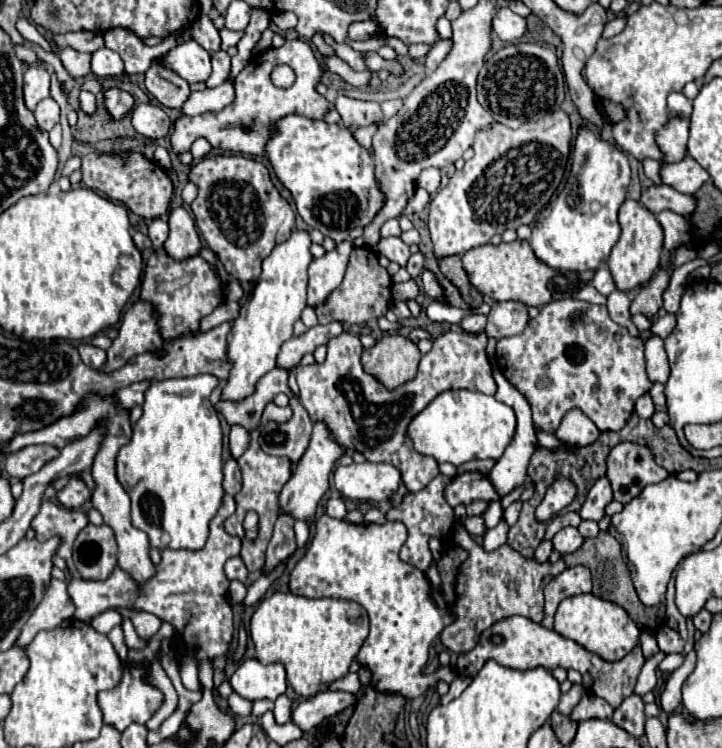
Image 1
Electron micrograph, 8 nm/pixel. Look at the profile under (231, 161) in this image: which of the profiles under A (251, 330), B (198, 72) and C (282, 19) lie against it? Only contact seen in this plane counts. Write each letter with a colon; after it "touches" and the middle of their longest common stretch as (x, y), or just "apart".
A: touches (270, 253)
B: apart
C: apart

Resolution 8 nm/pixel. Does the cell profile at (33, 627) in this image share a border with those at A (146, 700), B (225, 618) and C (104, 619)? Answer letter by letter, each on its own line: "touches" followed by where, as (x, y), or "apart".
A: apart
B: touches (70, 598)
C: apart

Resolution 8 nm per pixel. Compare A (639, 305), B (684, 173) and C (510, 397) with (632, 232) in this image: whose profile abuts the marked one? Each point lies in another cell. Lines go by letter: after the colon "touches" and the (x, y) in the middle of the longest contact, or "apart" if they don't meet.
A: touches (652, 277)
B: apart
C: apart

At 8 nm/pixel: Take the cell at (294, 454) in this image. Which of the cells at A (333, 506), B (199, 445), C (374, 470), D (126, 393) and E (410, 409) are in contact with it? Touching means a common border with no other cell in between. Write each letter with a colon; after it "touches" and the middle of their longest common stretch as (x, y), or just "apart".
A: apart
B: apart
C: apart
D: apart
E: touches (305, 409)

